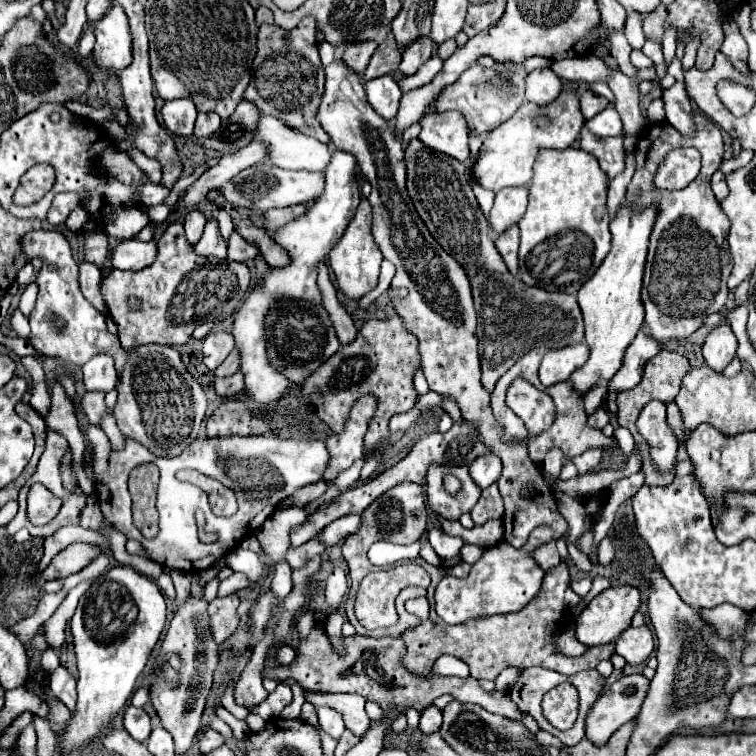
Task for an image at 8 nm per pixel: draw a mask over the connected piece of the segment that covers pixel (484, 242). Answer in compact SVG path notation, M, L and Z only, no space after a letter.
M412 139L406 147L406 163L408 163L408 193L412 197L412 203L420 215L420 219L426 223L432 237L440 243L442 249L446 249L466 271L474 305L478 313L478 339L480 339L480 363L482 363L482 381L488 391L494 389L496 381L526 353L526 349L532 349L536 345L542 345L546 349L562 349L566 345L582 343L584 341L584 323L582 313L576 301L576 295L564 295L564 293L548 293L538 287L528 287L522 281L514 279L510 271L506 269L502 257L498 257L498 249L494 247L494 241L488 233L488 221L472 193L470 179L466 167L456 161L454 157L434 151L426 145L422 145L420 139Z

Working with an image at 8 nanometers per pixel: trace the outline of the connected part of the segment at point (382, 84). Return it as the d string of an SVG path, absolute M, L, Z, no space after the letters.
M382 75L376 79L364 81L364 89L368 95L368 103L380 117L384 117L386 121L396 117L402 91L392 75Z

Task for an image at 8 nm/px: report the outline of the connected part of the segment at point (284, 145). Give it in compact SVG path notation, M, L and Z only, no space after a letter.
M272 115L260 117L256 139L262 139L270 145L272 165L294 171L326 171L326 165L330 163L334 151L330 143L320 143L318 139L306 137Z

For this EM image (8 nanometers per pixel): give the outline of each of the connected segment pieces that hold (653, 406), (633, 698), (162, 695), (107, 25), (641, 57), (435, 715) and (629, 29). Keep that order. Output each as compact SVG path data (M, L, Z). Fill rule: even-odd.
M659 400L650 401L638 415L636 427L650 447L654 467L662 473L672 471L678 453L678 437L674 437L674 431L666 421L665 404Z
M622 675L590 709L586 717L586 737L596 745L604 745L616 729L640 713L648 685L650 681L644 675Z
M188 597L174 613L174 619L166 631L166 637L162 641L162 647L154 661L154 677L150 683L150 703L154 705L154 711L162 723L162 727L174 737L176 753L184 755L200 729L200 719L206 707L206 697L212 689L213 674L219 663L219 646L214 643L210 633L210 617L208 617L208 601L202 597ZM170 657L180 659L180 673L178 673L178 685L172 687L170 681L166 681L162 675L158 675L158 667L166 665Z
M114 3L100 21L94 25L96 45L92 59L98 69L104 71L122 71L132 61L132 39L128 31L128 19L124 9Z
M632 51L630 61L632 61L632 65L636 69L650 69L650 67L654 67L654 61L650 61L642 51Z
M430 705L422 711L422 717L420 717L420 729L422 733L430 735L434 731L438 731L442 725L442 711L436 707L436 705Z
M634 11L628 13L624 35L626 35L628 43L632 45L632 49L642 49L644 39L646 39L644 33L642 33L642 15L638 15L638 13L634 13Z

